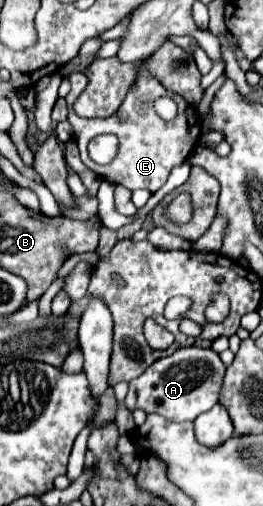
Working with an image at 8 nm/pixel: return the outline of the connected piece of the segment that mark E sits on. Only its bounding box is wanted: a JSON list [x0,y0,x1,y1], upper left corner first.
[67,69,201,193]

